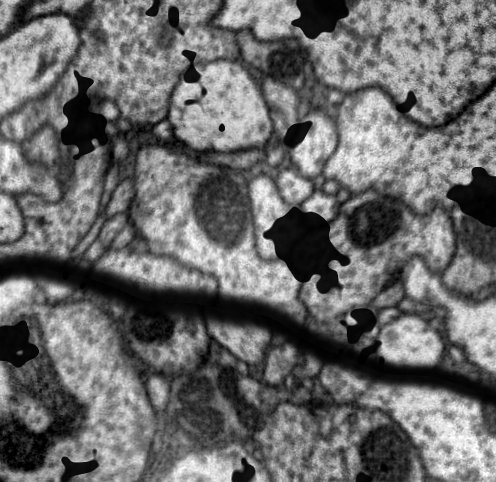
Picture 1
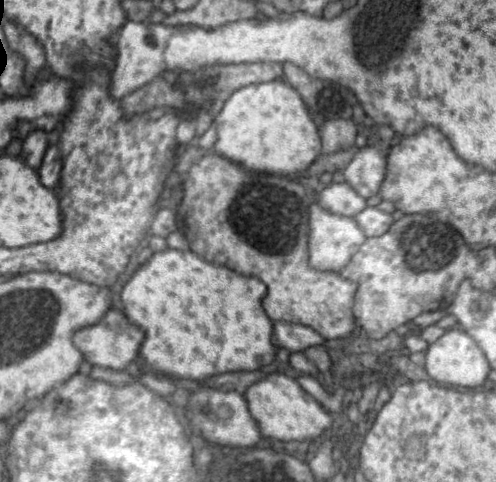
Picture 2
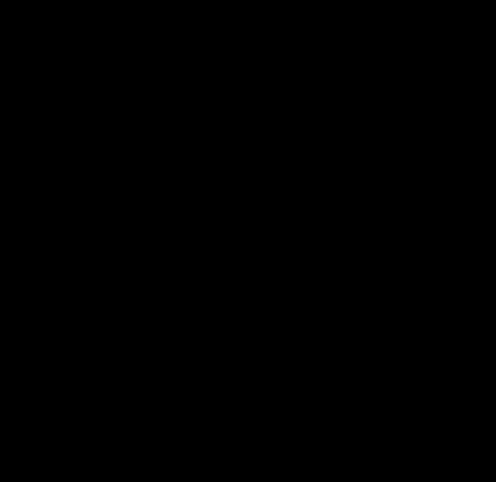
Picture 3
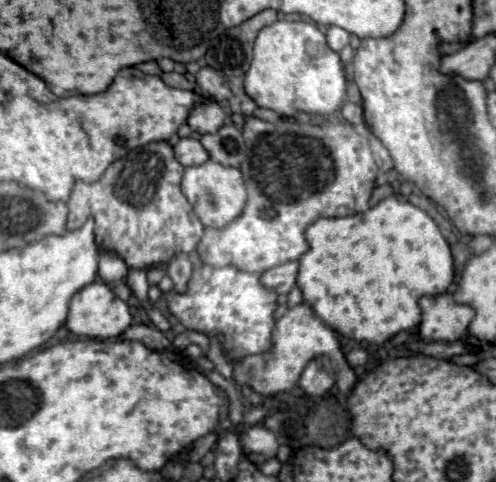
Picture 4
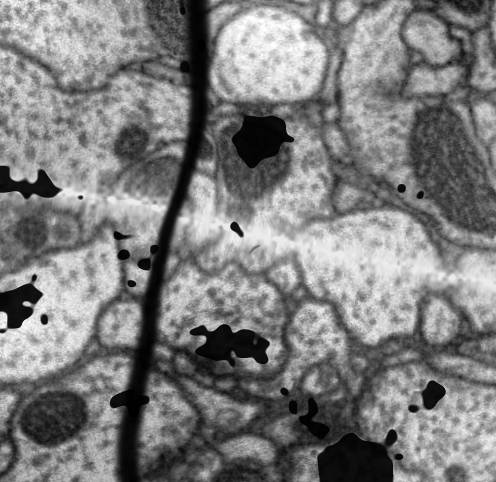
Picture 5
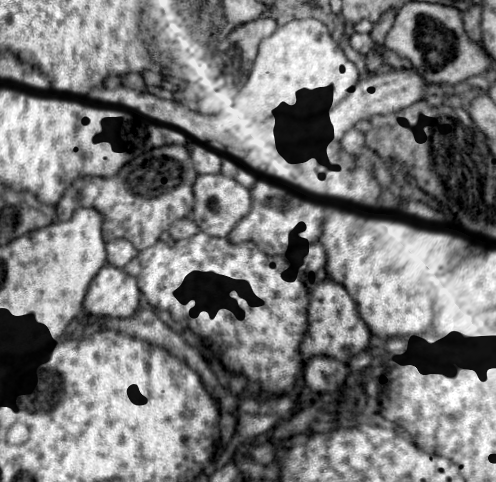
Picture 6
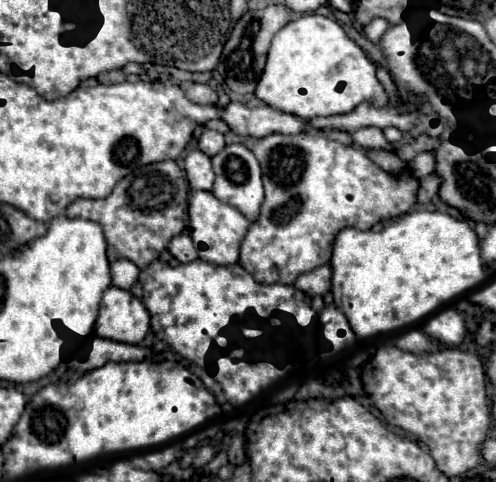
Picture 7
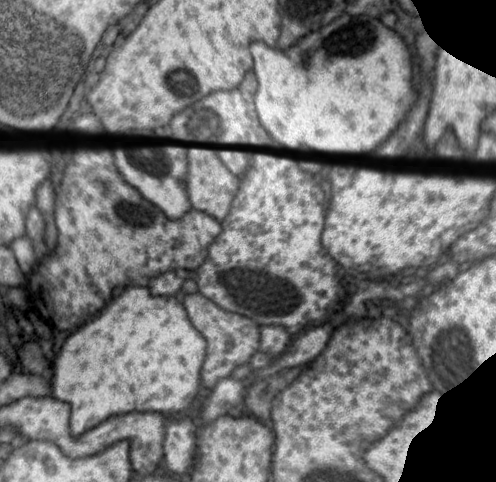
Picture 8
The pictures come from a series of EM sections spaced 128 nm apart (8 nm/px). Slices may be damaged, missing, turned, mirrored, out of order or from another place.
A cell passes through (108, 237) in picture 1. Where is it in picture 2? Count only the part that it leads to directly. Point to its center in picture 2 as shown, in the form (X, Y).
(166, 221)

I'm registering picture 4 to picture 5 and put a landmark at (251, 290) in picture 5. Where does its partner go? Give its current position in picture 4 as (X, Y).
(261, 282)

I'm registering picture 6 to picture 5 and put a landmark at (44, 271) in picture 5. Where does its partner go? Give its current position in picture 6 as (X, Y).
(29, 253)

